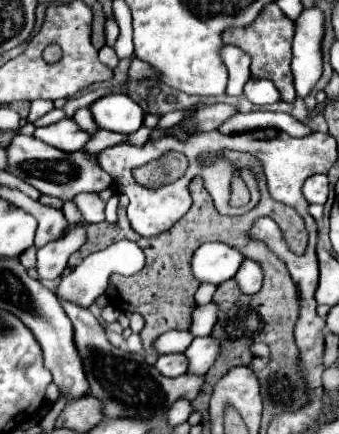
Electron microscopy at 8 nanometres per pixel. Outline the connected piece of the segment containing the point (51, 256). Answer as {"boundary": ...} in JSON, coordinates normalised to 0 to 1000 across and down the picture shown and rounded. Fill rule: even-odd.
{"boundary":[[[263,512],[198,521],[174,553],[156,553],[109,576],[115,645],[162,645],[198,618],[204,590],[251,562]]]}

